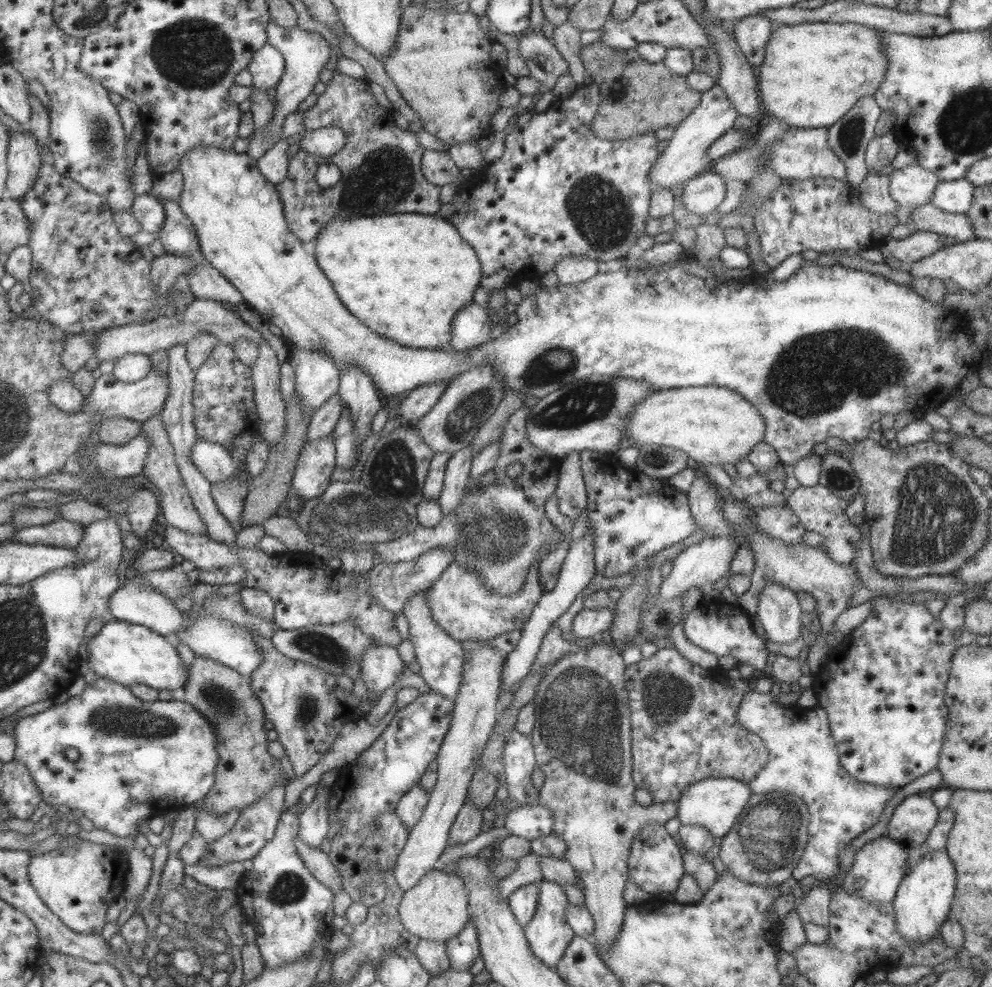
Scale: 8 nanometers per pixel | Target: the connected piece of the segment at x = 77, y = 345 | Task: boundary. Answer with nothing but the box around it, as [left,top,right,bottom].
[59,334,94,373]

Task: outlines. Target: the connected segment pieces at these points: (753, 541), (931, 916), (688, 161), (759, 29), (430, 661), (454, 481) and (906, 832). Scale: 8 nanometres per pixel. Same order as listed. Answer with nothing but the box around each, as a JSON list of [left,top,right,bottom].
[[721,500,863,677],[892,850,956,946],[648,85,738,191],[733,13,781,68],[401,592,465,701],[437,444,473,517],[884,795,937,848]]

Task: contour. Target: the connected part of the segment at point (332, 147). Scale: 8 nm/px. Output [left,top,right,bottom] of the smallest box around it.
[299,126,345,157]

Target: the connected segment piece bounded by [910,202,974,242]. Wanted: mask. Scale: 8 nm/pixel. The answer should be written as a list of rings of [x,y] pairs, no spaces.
[[[928,202],[912,210],[910,221],[915,224],[916,231],[952,236],[956,242],[974,238],[967,216],[943,212]]]

